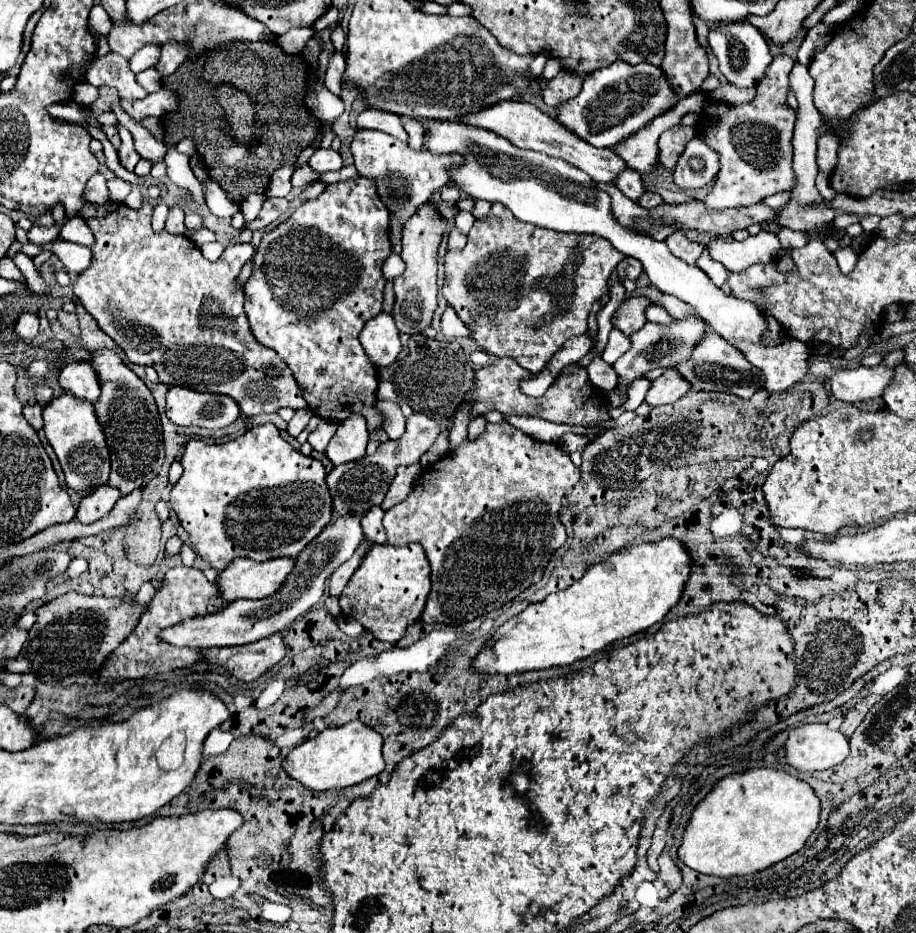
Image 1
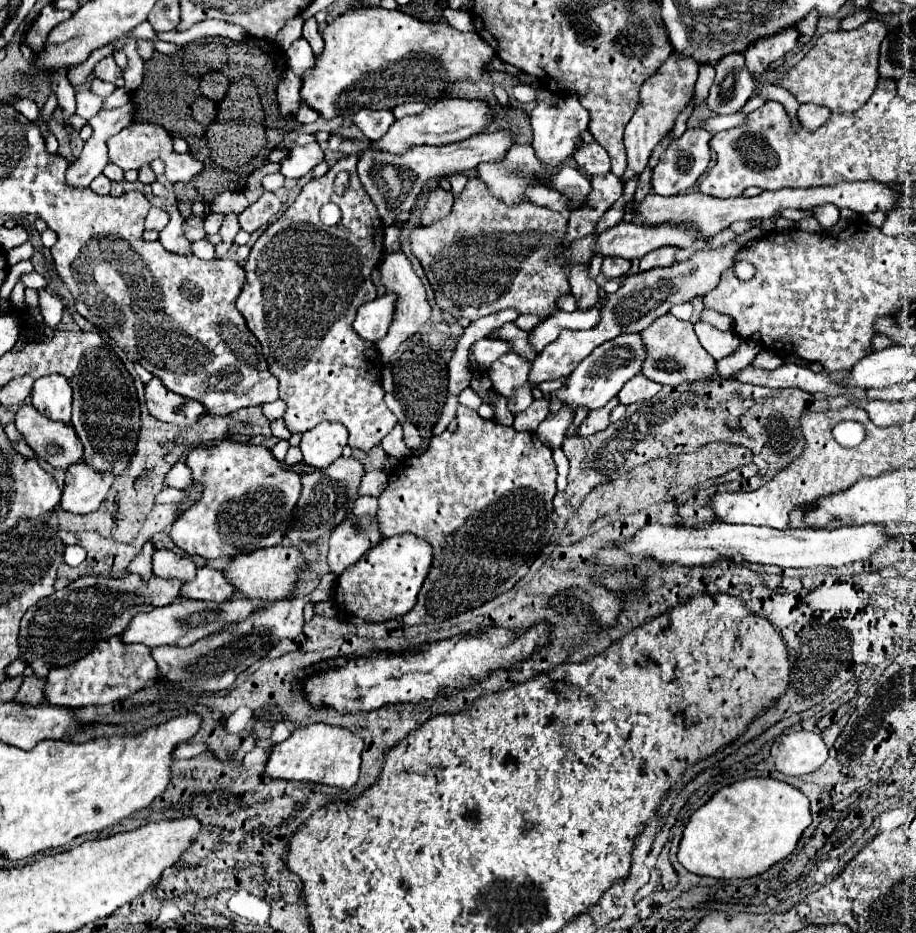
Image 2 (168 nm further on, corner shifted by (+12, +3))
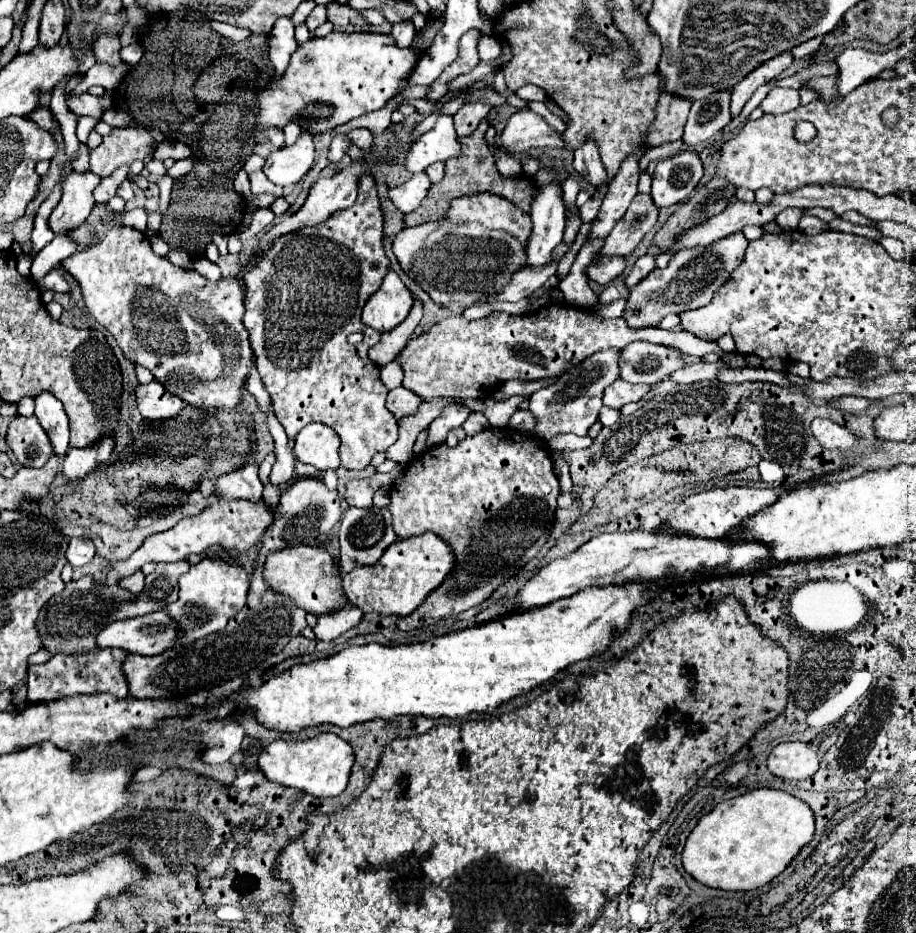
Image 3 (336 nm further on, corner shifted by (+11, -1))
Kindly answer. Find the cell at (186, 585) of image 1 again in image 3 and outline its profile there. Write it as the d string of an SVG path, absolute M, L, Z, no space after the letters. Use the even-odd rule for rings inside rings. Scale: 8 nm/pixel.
M94 650L82 656L54 654L46 664L28 668L28 700L50 702L78 694L112 694L116 698L128 698L128 682L124 678L124 658L128 650Z

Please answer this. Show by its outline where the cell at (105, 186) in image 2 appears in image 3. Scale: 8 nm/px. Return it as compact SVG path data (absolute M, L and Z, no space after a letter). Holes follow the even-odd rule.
M122 166L122 168L114 170L108 178L102 178L100 184L94 190L96 202L108 202L110 198L114 198L116 196L116 188L120 186L122 180L126 180L126 176L128 176L128 166Z

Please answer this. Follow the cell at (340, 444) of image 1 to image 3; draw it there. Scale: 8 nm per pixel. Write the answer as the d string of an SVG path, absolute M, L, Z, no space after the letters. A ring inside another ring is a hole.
M308 424L294 440L294 454L300 462L314 466L324 472L328 468L340 466L340 442L338 434L324 424Z

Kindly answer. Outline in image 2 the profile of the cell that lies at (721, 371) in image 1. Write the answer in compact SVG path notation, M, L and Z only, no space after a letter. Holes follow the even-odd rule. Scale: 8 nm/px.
M665 314L663 318L657 318L651 326L647 326L647 330L641 332L641 338L647 350L647 356L641 366L641 374L651 378L653 382L679 386L683 382L709 382L713 378L715 360L699 344L691 322L683 322L673 318L671 314Z

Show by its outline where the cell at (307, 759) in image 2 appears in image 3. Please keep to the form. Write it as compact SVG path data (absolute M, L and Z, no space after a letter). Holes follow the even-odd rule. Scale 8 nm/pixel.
M322 732L310 740L276 740L268 744L258 758L258 768L270 782L298 788L320 798L340 796L348 786L354 764L356 754L352 746L330 732Z

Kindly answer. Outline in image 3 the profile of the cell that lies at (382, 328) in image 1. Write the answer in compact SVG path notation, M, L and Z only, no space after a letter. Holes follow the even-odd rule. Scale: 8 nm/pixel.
M390 270L380 286L380 290L370 296L362 310L362 322L378 332L388 332L396 328L412 308L412 294L398 278L394 270Z

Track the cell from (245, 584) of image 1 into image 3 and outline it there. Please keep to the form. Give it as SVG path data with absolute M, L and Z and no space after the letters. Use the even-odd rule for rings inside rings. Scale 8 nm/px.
M294 546L268 554L264 564L264 584L270 590L276 590L292 598L300 608L310 614L324 616L340 610L344 604L344 590L338 578L338 570L332 562L332 556L320 546Z

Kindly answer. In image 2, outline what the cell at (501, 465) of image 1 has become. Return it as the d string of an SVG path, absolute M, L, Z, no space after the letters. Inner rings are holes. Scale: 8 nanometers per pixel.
M459 406L457 422L459 422L459 430L457 432L445 430L443 434L433 436L425 454L421 454L421 456L413 454L409 458L403 458L397 464L397 468L391 472L389 486L379 496L377 518L379 518L379 526L381 526L385 536L397 536L397 534L407 534L409 532L409 534L425 538L433 546L433 566L431 566L431 572L429 572L429 576L427 576L427 580L425 580L425 584L423 584L423 588L421 588L421 592L417 596L417 604L411 608L411 612L407 612L403 616L403 622L407 626L415 626L415 624L423 624L423 622L445 622L445 620L449 620L449 618L453 618L453 616L457 616L461 612L477 608L477 606L493 600L495 596L511 590L529 572L531 562L547 546L547 542L549 542L549 538L553 534L553 520L551 520L553 504L551 504L551 500L553 500L553 496L557 492L557 486L555 486L557 470L555 470L553 456L551 456L551 448L545 446L535 432L517 432L515 428L501 426L501 424L497 424L493 420L485 420L475 410L469 410L465 406Z

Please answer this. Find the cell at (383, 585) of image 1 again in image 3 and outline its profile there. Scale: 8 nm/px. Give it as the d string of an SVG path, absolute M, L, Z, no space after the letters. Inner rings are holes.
M432 532L412 536L406 540L394 542L382 556L376 566L360 566L352 574L342 576L342 586L346 600L358 606L364 614L376 612L382 616L408 616L412 614L432 592L454 566L454 554L442 538Z

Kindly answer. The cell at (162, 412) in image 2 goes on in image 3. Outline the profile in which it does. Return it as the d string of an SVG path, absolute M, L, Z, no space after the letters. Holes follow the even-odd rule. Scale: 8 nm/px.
M150 382L150 384L140 384L136 388L136 400L138 400L138 410L146 420L168 420L180 414L184 410L184 402L170 394L160 382Z

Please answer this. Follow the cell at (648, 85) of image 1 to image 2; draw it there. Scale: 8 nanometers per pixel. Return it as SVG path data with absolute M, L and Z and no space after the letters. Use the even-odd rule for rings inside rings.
M539 88L537 90L537 106L531 112L531 128L533 128L533 150L535 156L539 158L539 162L543 162L549 170L557 168L559 164L563 164L565 158L571 156L571 150L575 150L575 146L581 142L579 132L587 130L587 122L589 122L589 114L587 110L583 110L579 98L575 96L565 96L565 94L555 94L547 88ZM545 98L553 98L555 106L547 104Z

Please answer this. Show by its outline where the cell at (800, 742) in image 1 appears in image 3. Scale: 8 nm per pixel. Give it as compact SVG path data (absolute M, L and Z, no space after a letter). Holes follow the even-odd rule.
M782 742L768 756L770 772L786 780L804 780L812 776L818 766L818 754L806 742Z

